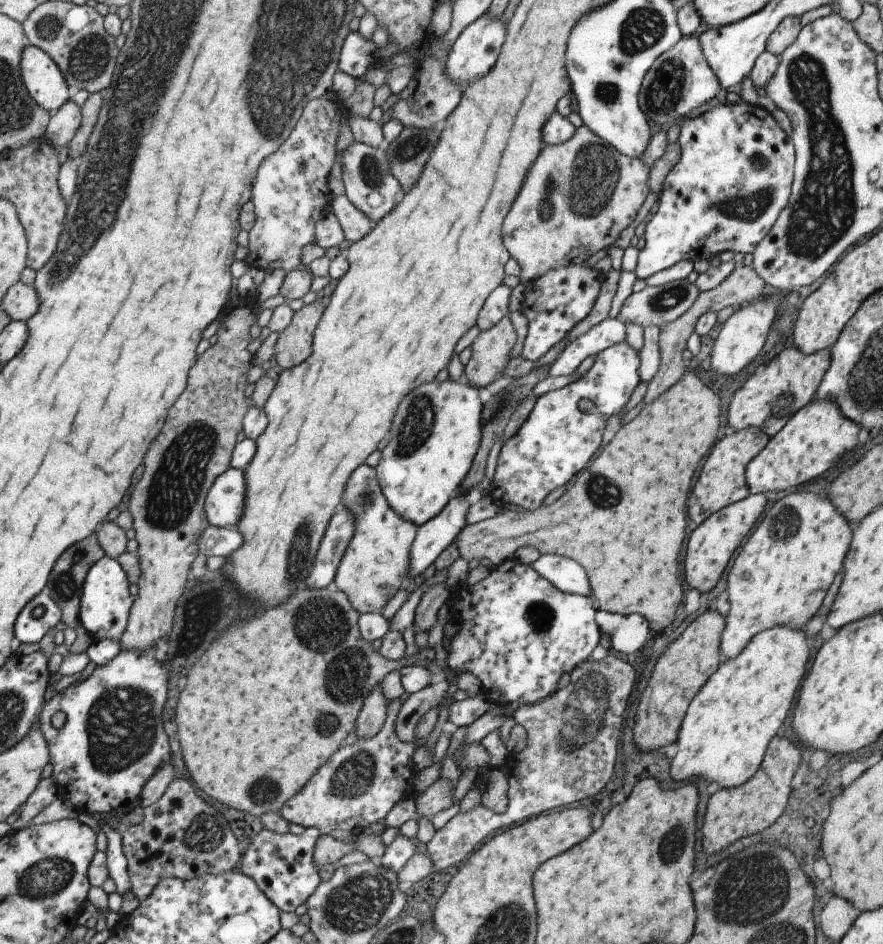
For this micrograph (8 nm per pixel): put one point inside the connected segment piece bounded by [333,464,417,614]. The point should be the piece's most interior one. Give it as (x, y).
(376, 560)

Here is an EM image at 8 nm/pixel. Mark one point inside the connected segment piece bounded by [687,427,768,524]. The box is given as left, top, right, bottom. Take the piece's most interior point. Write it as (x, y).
(721, 481)

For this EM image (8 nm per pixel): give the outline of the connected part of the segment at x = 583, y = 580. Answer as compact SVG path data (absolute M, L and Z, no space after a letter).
M539 555L530 565L541 578L561 592L575 592L581 596L589 594L587 576L573 560L567 560L561 555Z

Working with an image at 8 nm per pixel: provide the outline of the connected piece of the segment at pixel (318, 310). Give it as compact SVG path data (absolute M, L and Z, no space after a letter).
M315 300L292 313L290 323L278 334L274 346L275 362L283 370L309 356L314 330L323 311L323 304Z

